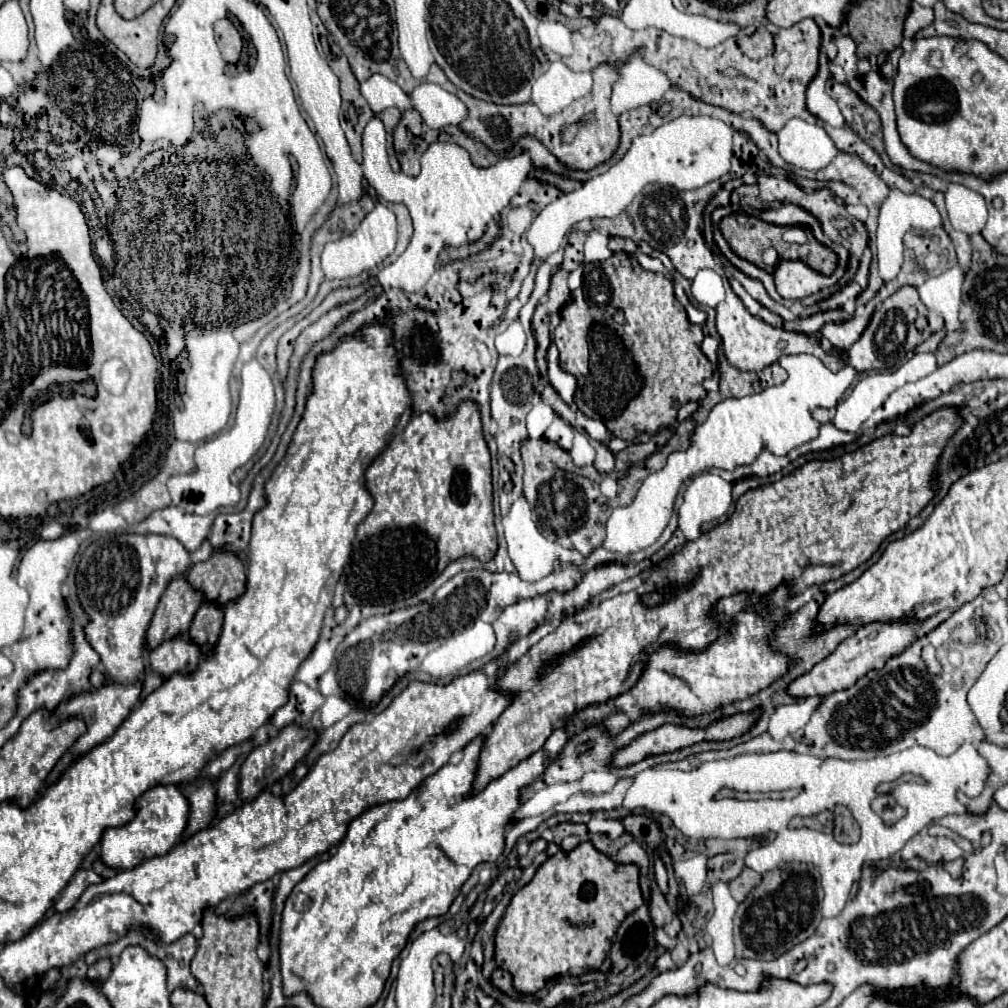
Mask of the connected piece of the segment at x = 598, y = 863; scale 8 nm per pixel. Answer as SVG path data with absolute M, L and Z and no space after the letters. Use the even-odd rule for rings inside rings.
M591 841L579 843L573 851L557 853L549 857L535 873L535 877L519 889L497 927L495 933L495 961L499 969L509 971L513 977L513 987L519 993L535 993L543 983L557 975L581 975L601 967L605 953L611 947L611 937L615 935L621 921L641 907L643 897L639 889L639 869L635 865L615 863L605 853L597 851ZM583 883L595 885L595 895L589 899L581 897Z

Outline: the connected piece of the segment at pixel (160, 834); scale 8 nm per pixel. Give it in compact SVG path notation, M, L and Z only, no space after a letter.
M155 785L137 801L137 815L121 827L109 827L101 839L101 861L117 869L133 869L149 857L169 853L183 837L189 821L189 801L177 785Z

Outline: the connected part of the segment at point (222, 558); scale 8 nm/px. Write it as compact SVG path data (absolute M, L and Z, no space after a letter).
M213 551L207 561L193 563L187 571L189 583L219 605L237 599L245 589L245 565L235 551Z

